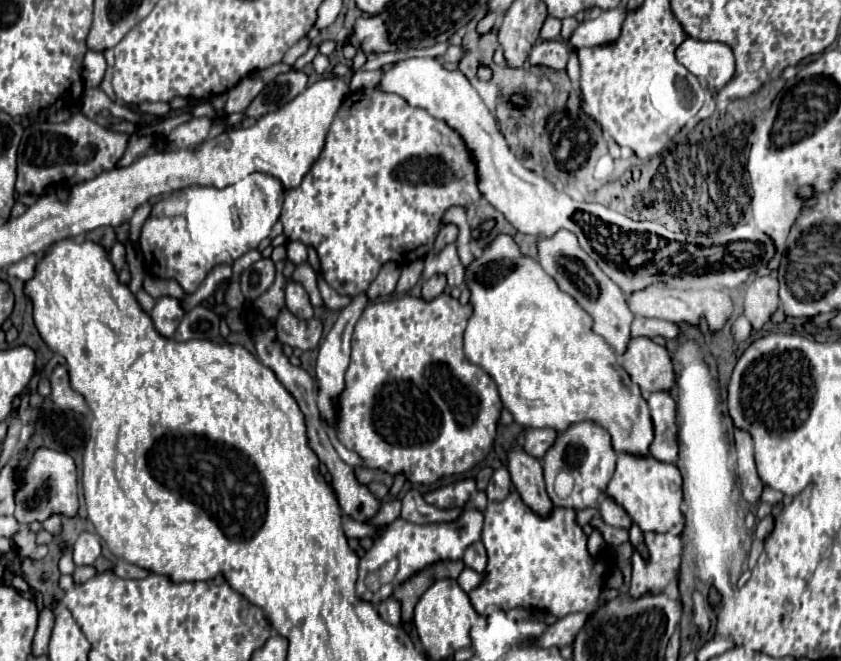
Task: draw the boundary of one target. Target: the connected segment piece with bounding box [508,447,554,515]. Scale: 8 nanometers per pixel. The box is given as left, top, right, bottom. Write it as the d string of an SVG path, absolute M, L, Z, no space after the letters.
M514 447L508 457L508 471L522 501L532 507L536 515L548 515L554 505L546 493L542 463L538 459L532 459L522 447Z

